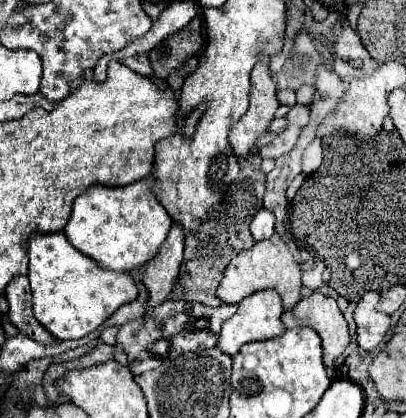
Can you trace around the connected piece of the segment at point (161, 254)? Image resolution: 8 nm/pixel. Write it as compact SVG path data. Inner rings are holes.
M171 226L171 232L163 246L159 248L157 256L145 264L143 272L143 284L149 290L149 304L147 310L167 300L171 286L179 274L179 266L183 260L183 242L185 234L179 230L179 226Z

